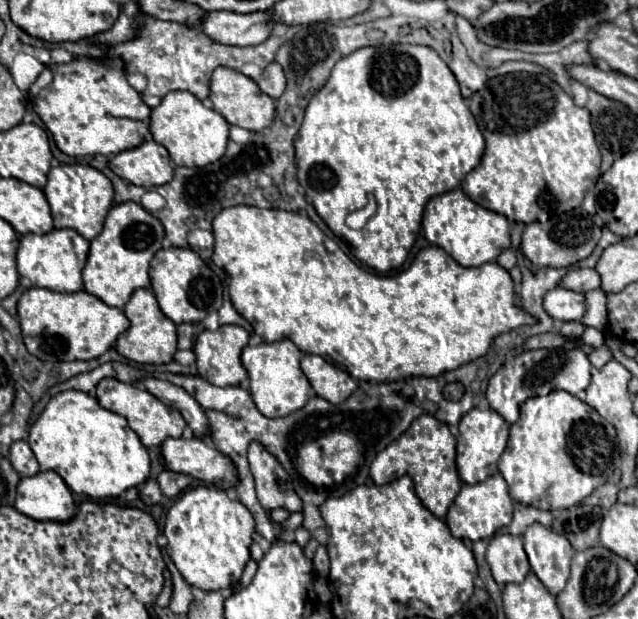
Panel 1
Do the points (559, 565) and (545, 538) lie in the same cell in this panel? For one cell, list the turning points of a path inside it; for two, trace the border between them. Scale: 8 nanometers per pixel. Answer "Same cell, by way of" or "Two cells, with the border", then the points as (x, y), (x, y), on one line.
Same cell, by way of (559, 553)

